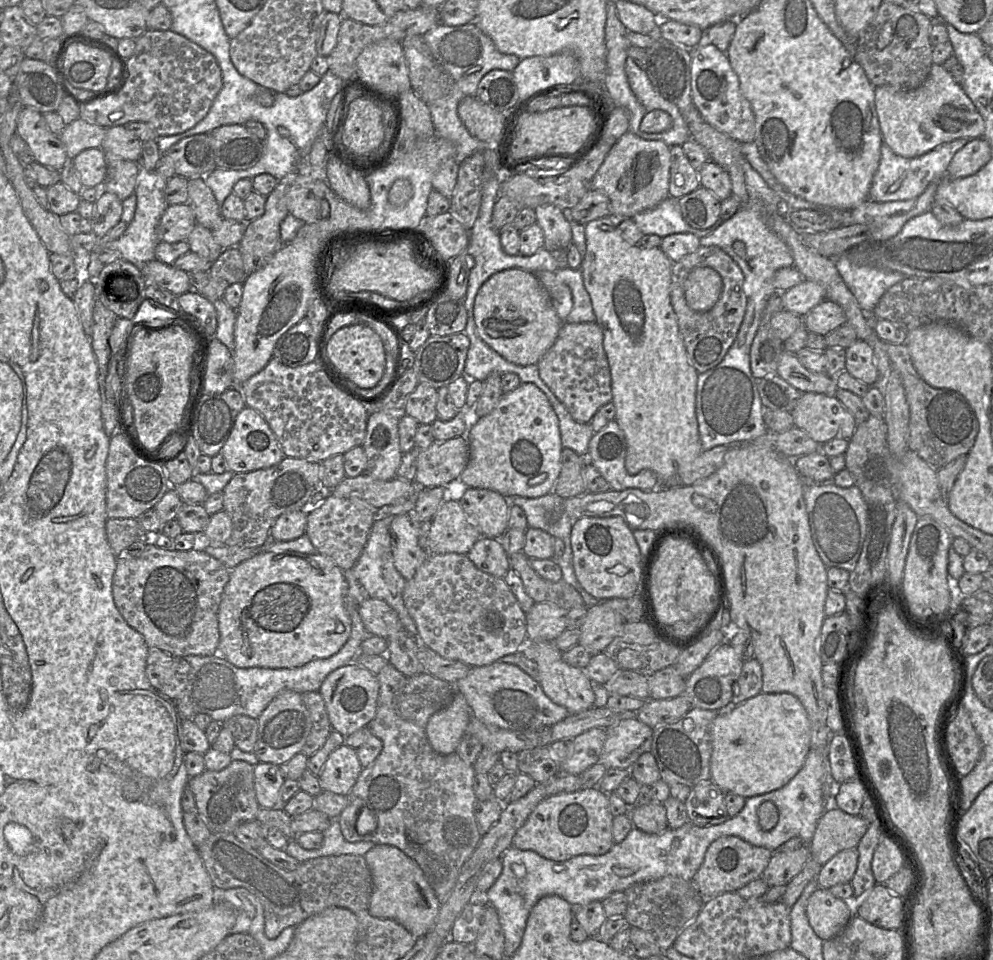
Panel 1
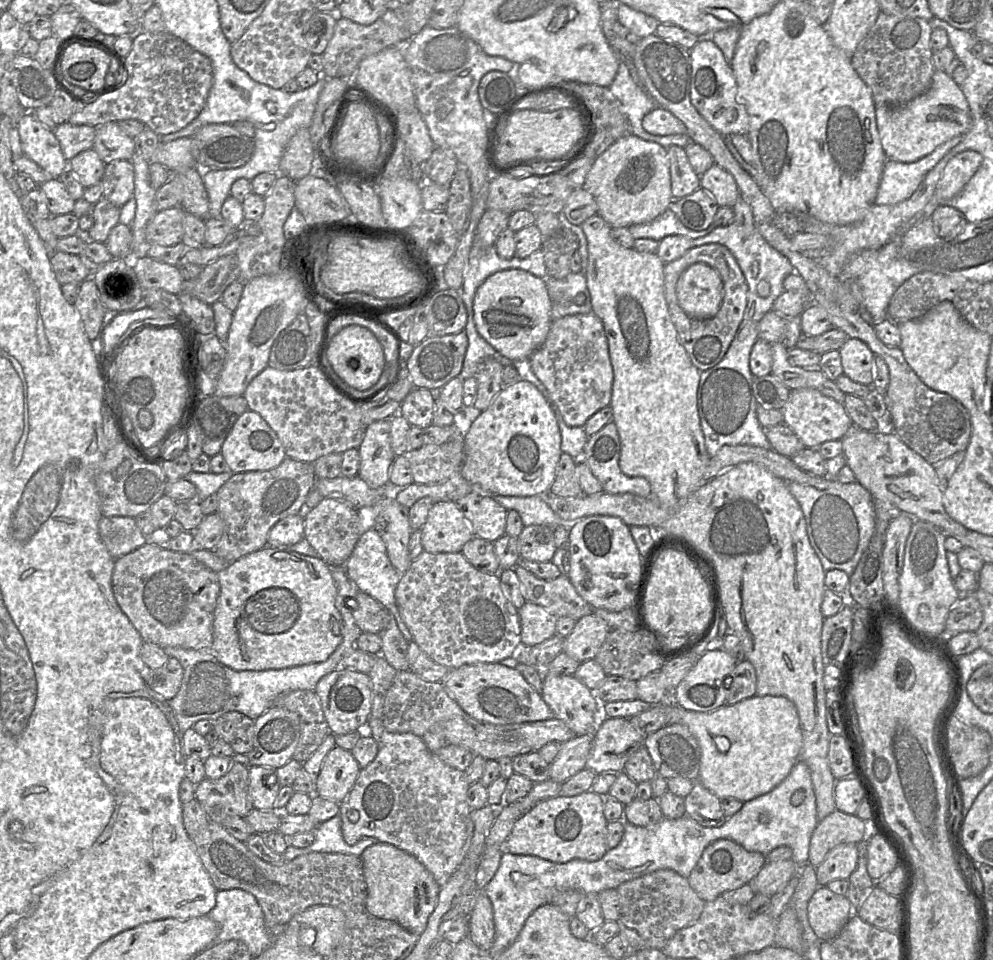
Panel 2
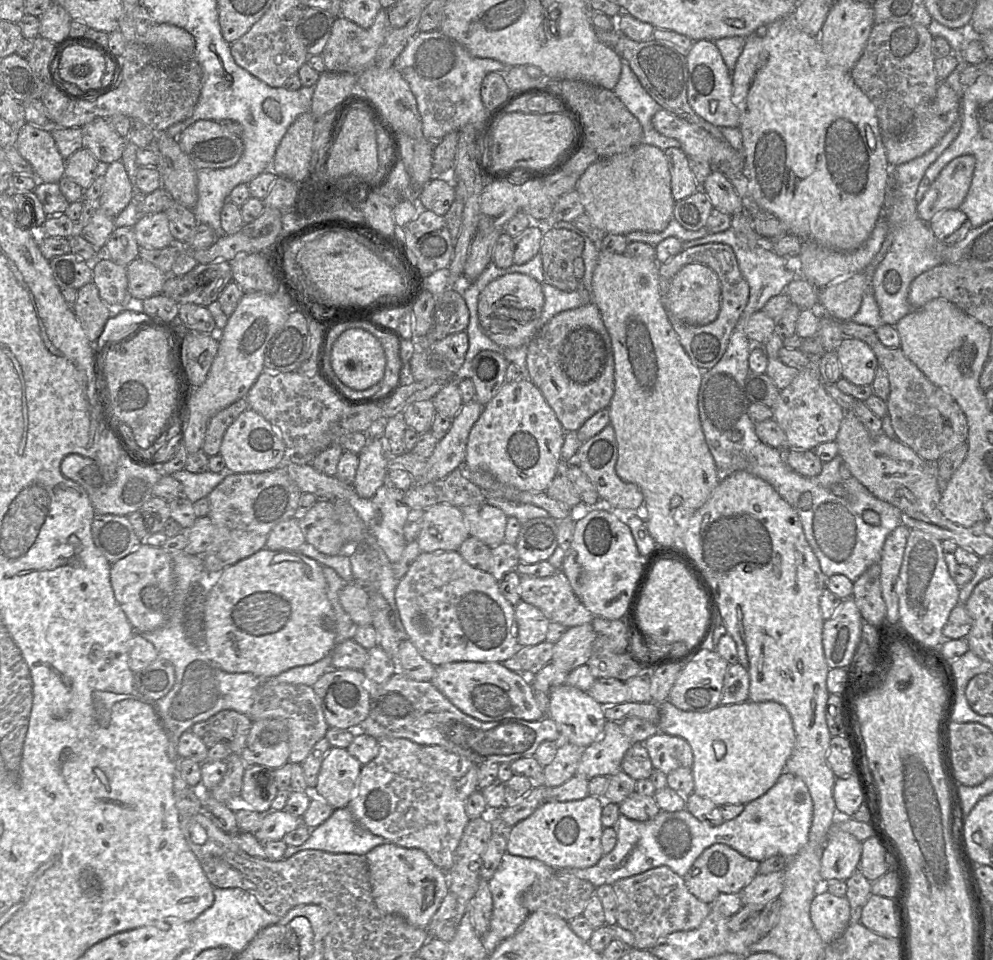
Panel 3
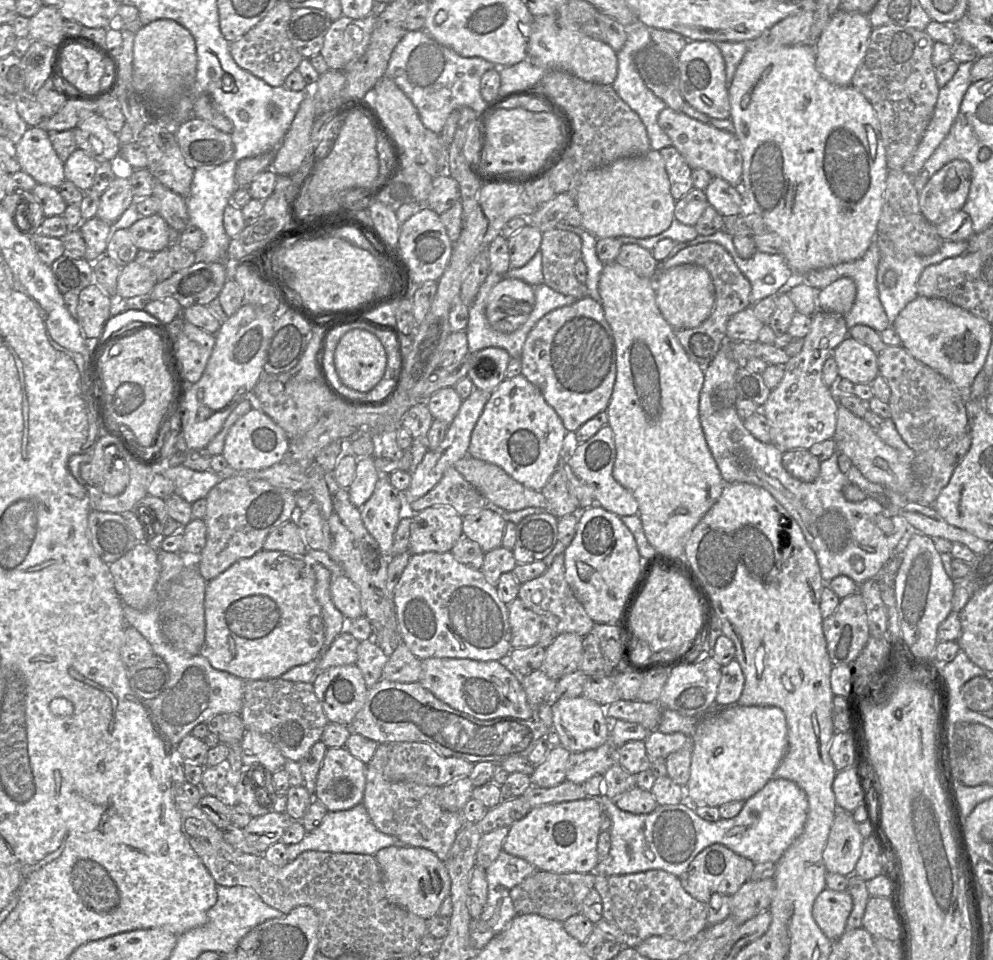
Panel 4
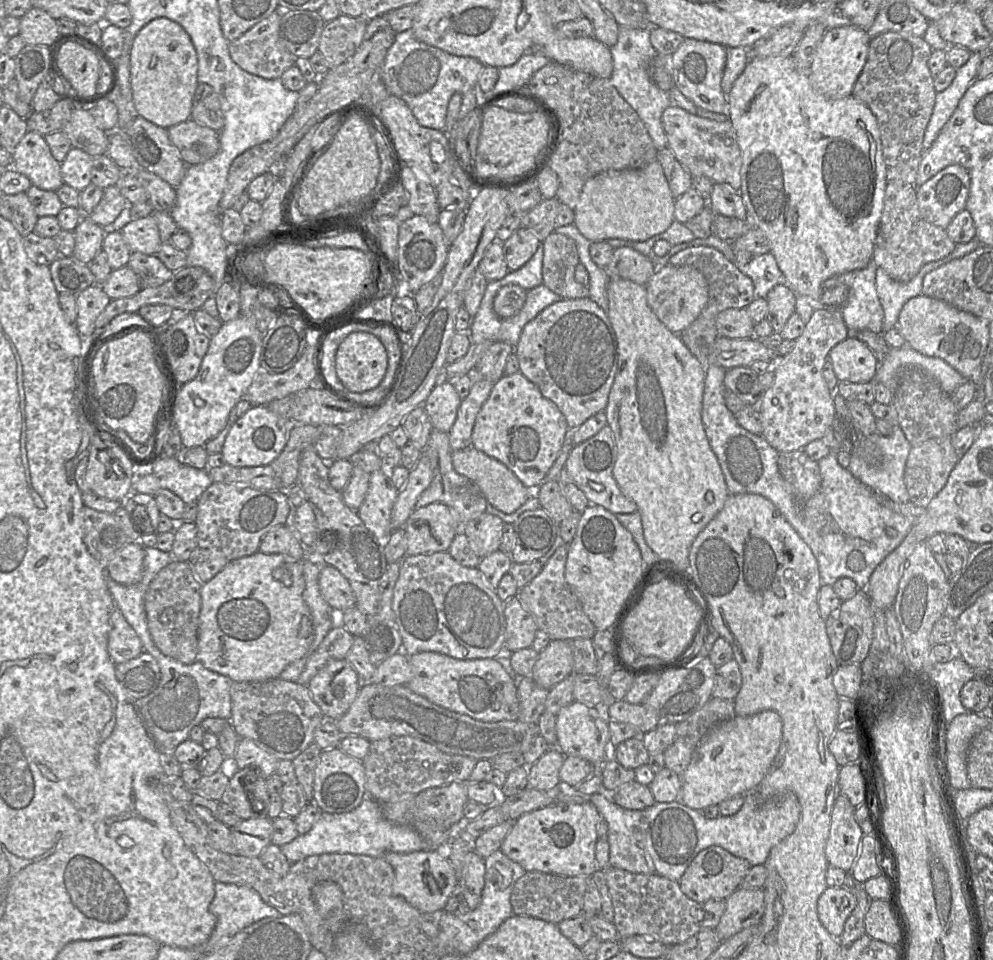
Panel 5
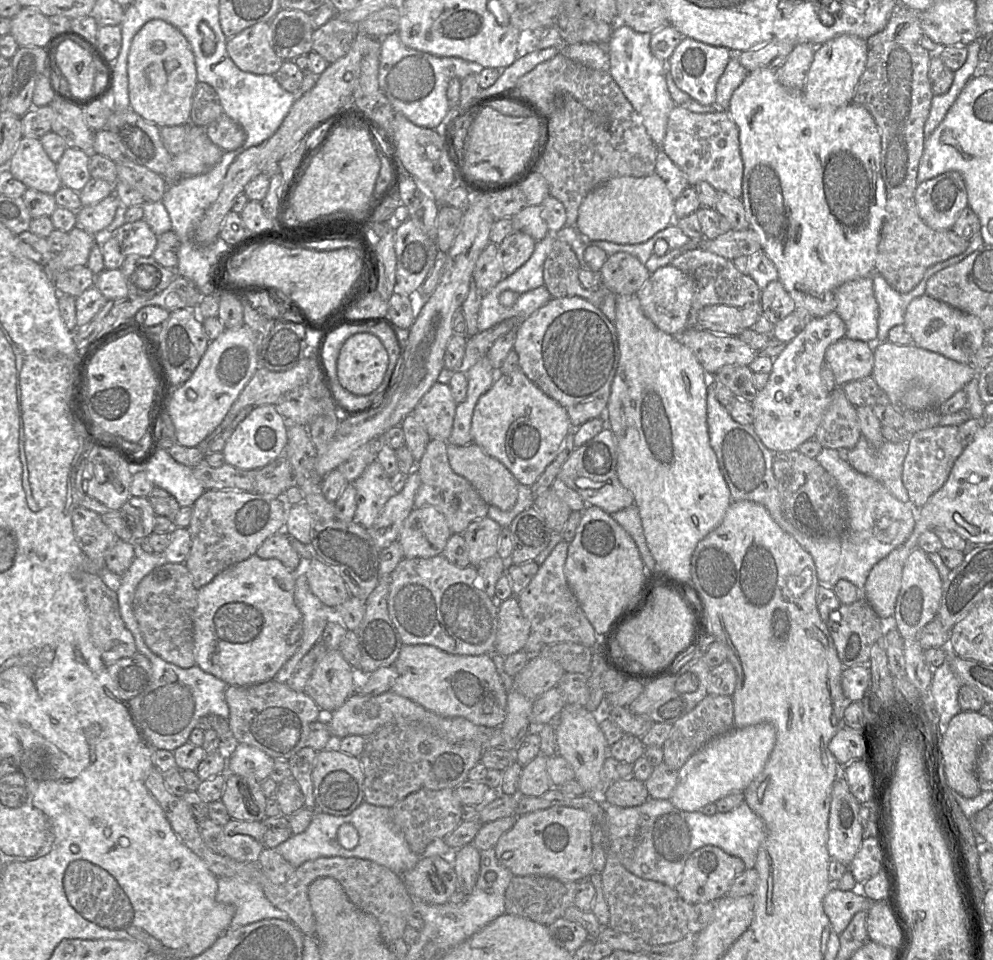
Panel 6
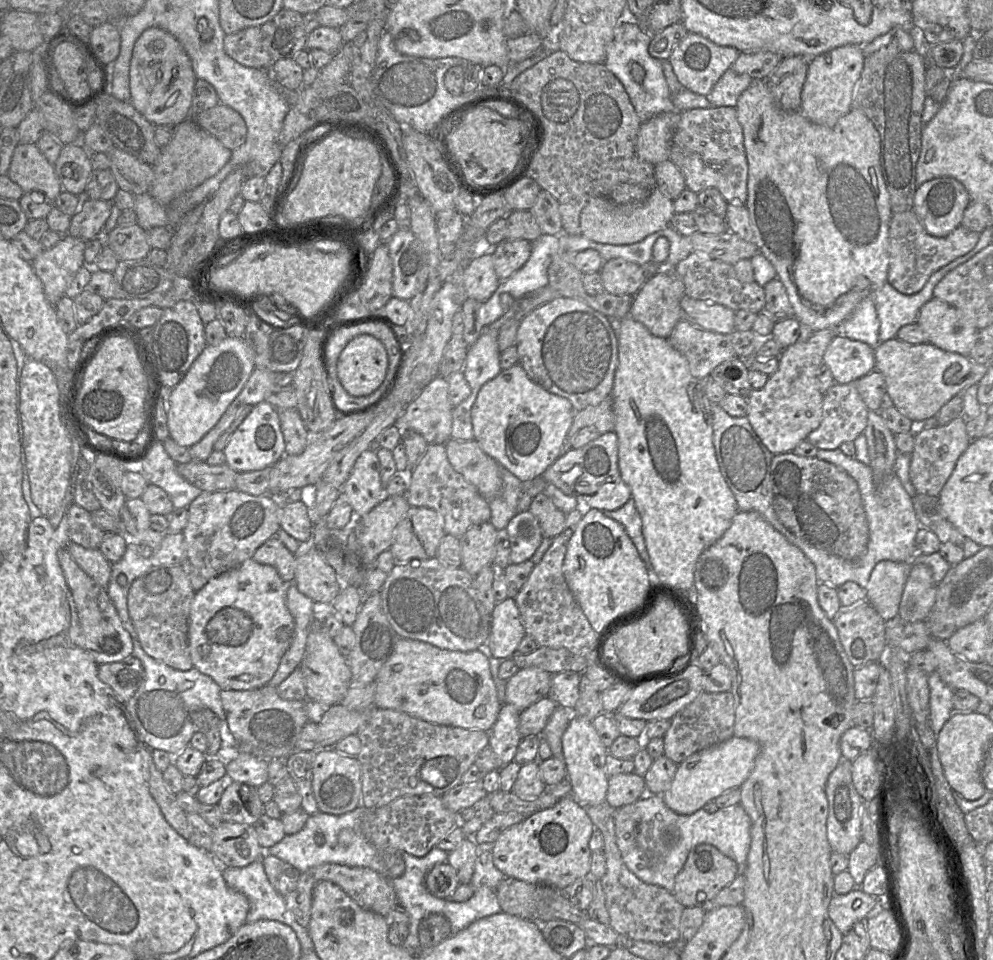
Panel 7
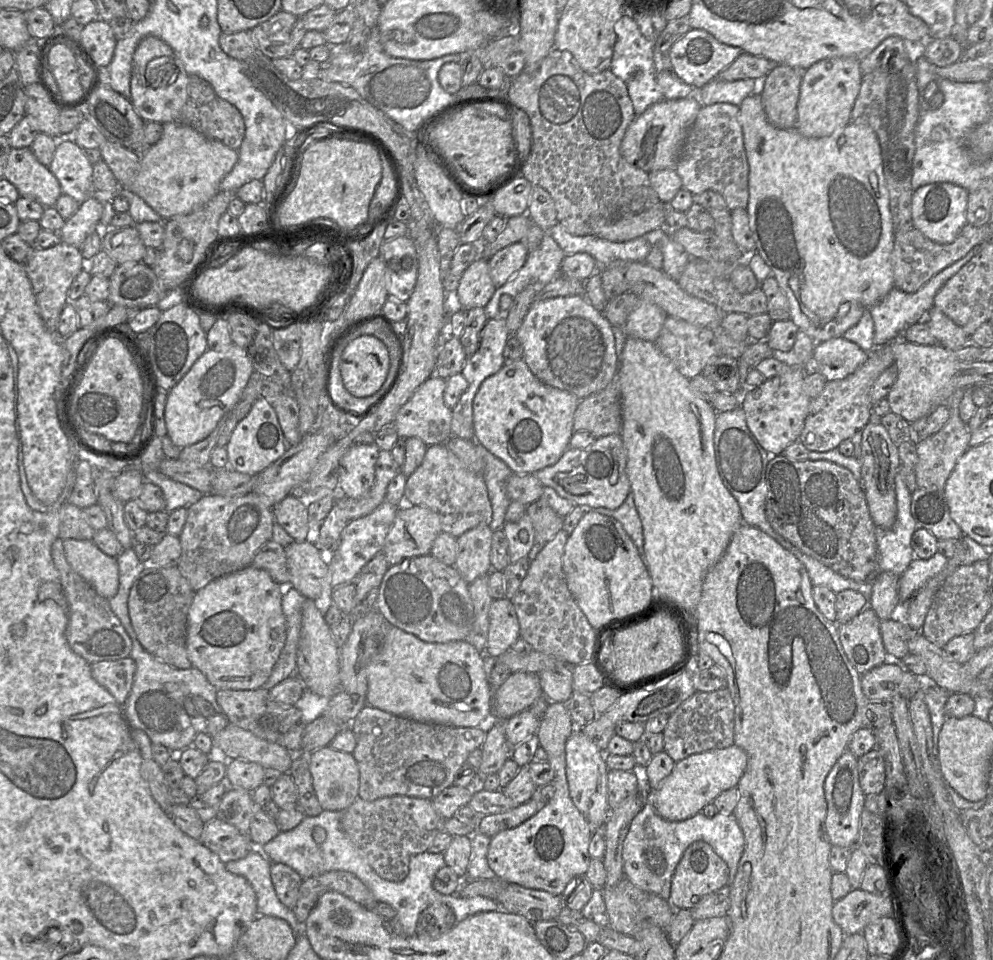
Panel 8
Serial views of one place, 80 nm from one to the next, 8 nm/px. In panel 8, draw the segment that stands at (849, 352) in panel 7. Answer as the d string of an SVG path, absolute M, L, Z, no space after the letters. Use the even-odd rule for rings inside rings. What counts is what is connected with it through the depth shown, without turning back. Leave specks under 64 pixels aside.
M837 337L816 343L813 350L813 367L827 381L841 380L854 373L868 358L868 352L856 343Z

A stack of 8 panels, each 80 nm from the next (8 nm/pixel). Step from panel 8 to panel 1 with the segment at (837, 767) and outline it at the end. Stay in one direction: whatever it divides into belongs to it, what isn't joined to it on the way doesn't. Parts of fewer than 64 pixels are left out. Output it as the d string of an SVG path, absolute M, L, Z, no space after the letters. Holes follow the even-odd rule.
M857 848L841 851L826 862L817 876L820 888L829 889L835 885L851 883L858 866Z

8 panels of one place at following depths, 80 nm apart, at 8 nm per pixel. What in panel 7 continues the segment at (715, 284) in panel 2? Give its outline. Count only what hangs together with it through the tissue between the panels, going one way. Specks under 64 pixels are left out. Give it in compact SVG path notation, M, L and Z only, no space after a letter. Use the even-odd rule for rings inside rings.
M659 270L647 278L633 297L630 316L642 323L654 336L667 339L675 325L683 319L680 301L685 295L684 284L673 270Z

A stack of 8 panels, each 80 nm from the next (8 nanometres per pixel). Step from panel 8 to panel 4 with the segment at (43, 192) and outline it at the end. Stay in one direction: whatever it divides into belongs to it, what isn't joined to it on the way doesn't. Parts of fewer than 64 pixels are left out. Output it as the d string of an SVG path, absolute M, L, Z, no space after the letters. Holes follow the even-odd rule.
M39 126L28 127L16 144L16 153L21 171L32 176L36 183L58 188L66 180L64 175L64 162L55 151L47 130Z

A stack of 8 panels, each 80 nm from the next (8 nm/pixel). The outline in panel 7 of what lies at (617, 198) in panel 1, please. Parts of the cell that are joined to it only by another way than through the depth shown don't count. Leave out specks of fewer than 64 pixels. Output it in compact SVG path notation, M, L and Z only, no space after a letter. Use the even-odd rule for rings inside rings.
M657 187L641 202L617 204L607 197L590 199L580 213L581 235L592 241L613 245L628 245L670 226L675 214L673 201Z

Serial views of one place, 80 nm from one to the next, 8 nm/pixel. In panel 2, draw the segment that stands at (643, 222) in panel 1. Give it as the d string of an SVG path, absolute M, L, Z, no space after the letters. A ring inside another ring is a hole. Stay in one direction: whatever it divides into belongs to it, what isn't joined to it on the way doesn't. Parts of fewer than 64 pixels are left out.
M669 207L654 220L648 223L634 224L628 228L634 239L649 238L659 242L669 235L682 235L694 240L708 235L716 226L713 222L705 230L690 230L679 220L673 209Z

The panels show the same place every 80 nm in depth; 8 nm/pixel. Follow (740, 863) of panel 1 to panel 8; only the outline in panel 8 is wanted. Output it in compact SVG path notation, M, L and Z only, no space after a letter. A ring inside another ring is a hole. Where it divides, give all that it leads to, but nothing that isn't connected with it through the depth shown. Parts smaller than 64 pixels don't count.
M695 841L686 848L673 873L669 902L672 907L691 910L704 896L722 888L728 881L729 869L723 859L708 843Z

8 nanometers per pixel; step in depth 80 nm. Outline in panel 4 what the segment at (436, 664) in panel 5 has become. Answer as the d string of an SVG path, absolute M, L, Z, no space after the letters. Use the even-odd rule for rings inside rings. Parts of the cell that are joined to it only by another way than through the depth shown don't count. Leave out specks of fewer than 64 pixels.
M428 658L421 660L419 683L450 707L479 720L517 718L530 720L535 712L527 702L520 680L497 660L477 661L460 658Z

